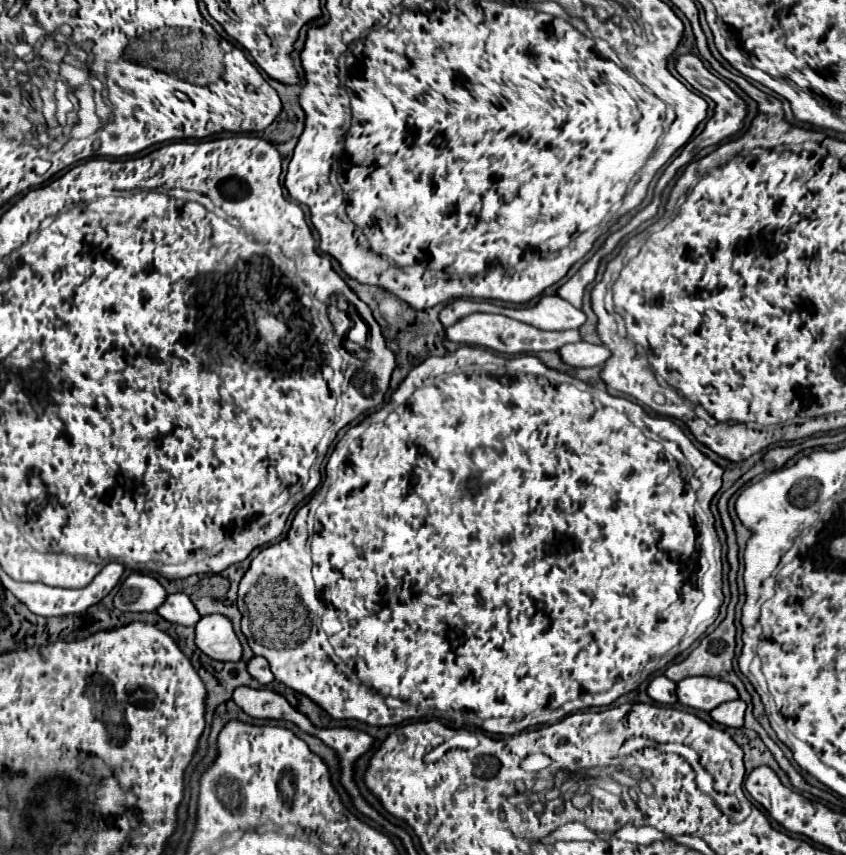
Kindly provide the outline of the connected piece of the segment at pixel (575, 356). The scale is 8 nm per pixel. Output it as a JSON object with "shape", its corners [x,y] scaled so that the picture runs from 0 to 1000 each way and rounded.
{"shape":[[[693,399],[664,406],[660,413],[676,429],[714,427],[714,422],[721,418],[721,411],[714,404],[700,404],[700,401],[693,401]]]}

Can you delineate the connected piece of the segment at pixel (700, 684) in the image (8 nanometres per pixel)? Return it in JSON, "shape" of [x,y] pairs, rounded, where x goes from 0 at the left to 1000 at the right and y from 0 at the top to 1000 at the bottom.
{"shape":[[[811,792],[801,799],[799,806],[801,820],[818,829],[842,832],[851,822],[868,820],[872,815],[872,808],[865,799],[858,799],[853,794],[844,792]]]}

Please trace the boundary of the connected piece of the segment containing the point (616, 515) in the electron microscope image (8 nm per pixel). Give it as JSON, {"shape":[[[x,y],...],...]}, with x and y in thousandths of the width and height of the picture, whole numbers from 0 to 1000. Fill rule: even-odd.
{"shape":[[[546,404],[534,415],[508,416],[504,422],[499,422],[494,429],[489,429],[482,436],[482,441],[463,460],[463,467],[461,467],[459,474],[454,474],[449,481],[435,485],[428,495],[423,495],[423,497],[418,497],[418,499],[414,499],[409,504],[409,509],[397,520],[385,544],[385,561],[388,563],[383,563],[381,568],[371,575],[368,584],[350,600],[350,605],[345,609],[345,619],[340,621],[338,630],[333,630],[331,635],[312,640],[303,649],[303,654],[296,661],[296,665],[288,670],[288,675],[284,680],[281,712],[286,715],[286,740],[291,743],[293,754],[298,757],[300,766],[310,766],[310,768],[317,771],[326,796],[331,796],[338,804],[350,806],[357,813],[366,815],[371,822],[376,822],[381,829],[385,829],[388,836],[395,839],[395,841],[421,841],[421,843],[428,843],[428,846],[435,846],[435,848],[447,848],[447,850],[452,850],[452,848],[473,848],[478,843],[522,841],[522,846],[527,846],[530,850],[537,850],[537,853],[539,850],[565,850],[565,853],[572,853],[572,855],[582,860],[605,861],[621,853],[635,851],[636,848],[652,848],[657,843],[662,843],[664,839],[669,839],[669,836],[674,836],[678,832],[693,829],[693,827],[723,825],[730,815],[749,808],[770,788],[794,774],[805,763],[814,758],[833,740],[848,723],[850,717],[848,713],[856,702],[853,692],[853,640],[845,621],[845,607],[839,598],[839,586],[849,577],[849,572],[853,570],[856,549],[846,539],[842,539],[837,532],[832,532],[825,523],[820,523],[820,518],[809,509],[809,504],[799,495],[794,495],[792,490],[771,488],[753,471],[736,464],[723,463],[717,457],[708,456],[704,451],[694,449],[669,436],[667,439],[660,436],[660,434],[648,432],[631,415],[613,415],[609,419],[596,420],[596,418],[577,413],[576,409],[570,411],[570,406]],[[392,605],[400,607],[397,642],[390,640],[390,637],[395,637],[395,621],[392,621],[392,609],[390,609]],[[780,621],[785,621],[785,626],[794,626],[794,628],[783,633],[780,630]],[[787,640],[792,640],[792,642],[790,642],[790,649],[785,649],[785,656],[806,654],[813,661],[813,670],[811,673],[809,670],[799,670],[799,668],[790,668],[790,670],[787,668],[778,668],[775,658],[783,656],[783,647],[785,647]]]}

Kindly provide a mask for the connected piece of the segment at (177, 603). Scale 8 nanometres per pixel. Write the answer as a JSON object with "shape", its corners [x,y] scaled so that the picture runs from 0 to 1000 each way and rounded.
{"shape":[[[220,694],[199,696],[199,701],[194,703],[194,710],[189,710],[187,717],[194,724],[199,724],[201,729],[210,729],[210,731],[220,731],[220,733],[227,733],[236,726],[236,717]]]}

